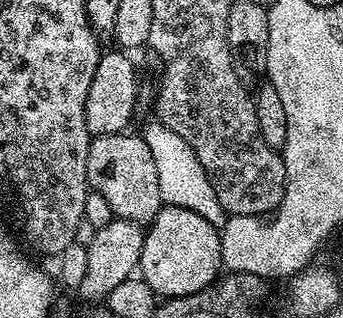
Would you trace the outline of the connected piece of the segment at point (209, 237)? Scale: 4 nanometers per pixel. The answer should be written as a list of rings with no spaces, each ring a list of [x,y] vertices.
[[[162,206],[144,234],[139,275],[158,297],[193,295],[217,282],[222,270],[221,237],[218,228],[203,221],[199,213]]]

